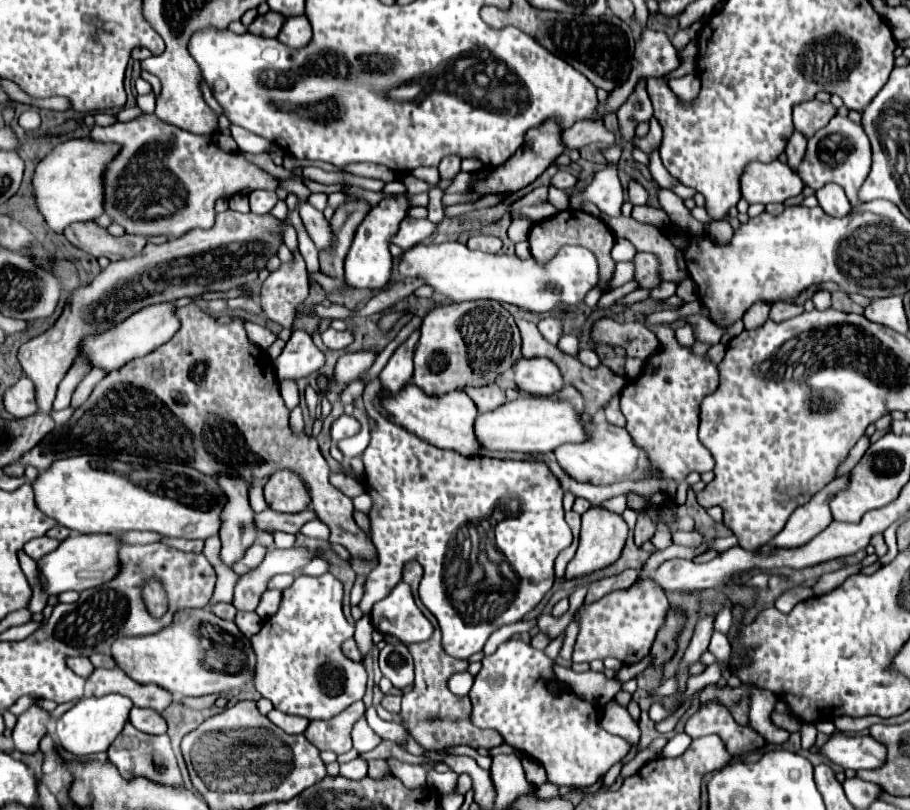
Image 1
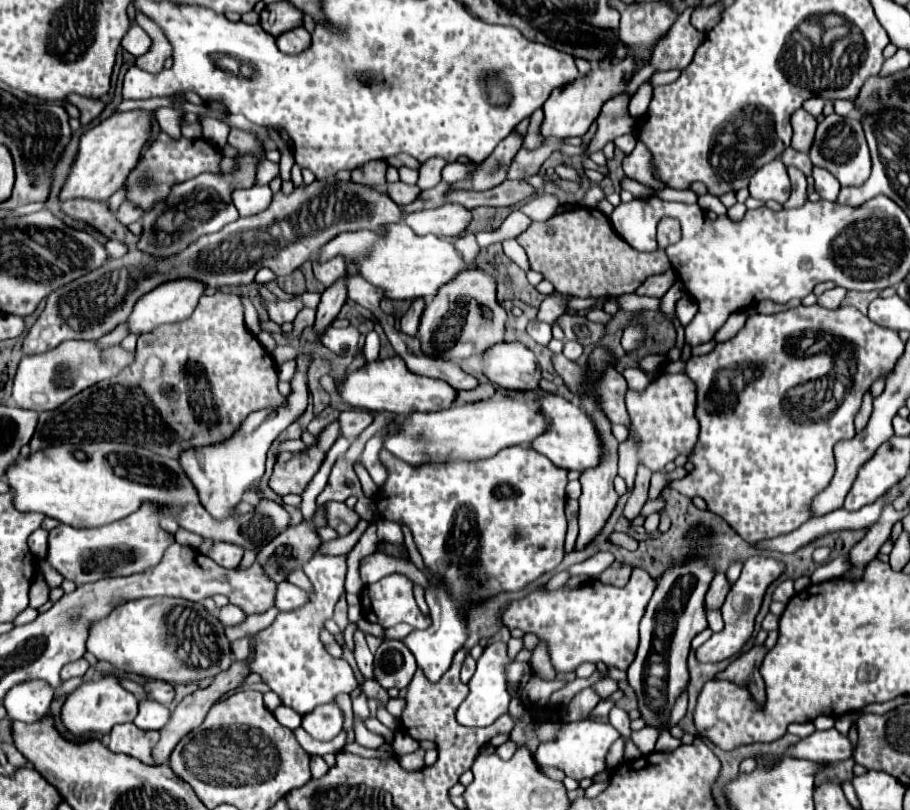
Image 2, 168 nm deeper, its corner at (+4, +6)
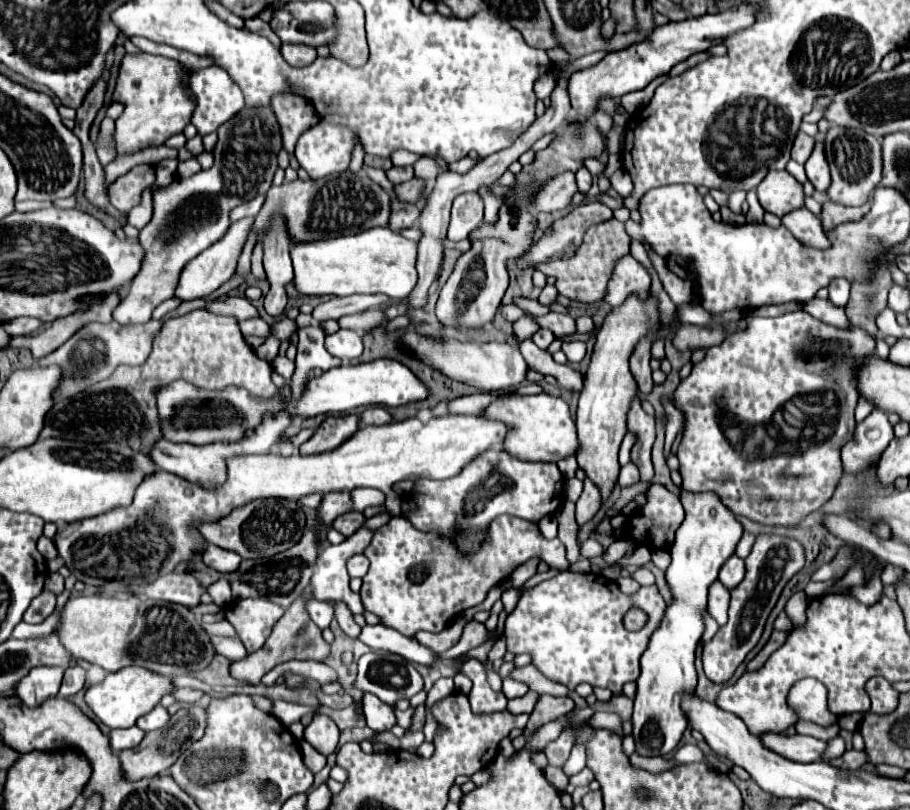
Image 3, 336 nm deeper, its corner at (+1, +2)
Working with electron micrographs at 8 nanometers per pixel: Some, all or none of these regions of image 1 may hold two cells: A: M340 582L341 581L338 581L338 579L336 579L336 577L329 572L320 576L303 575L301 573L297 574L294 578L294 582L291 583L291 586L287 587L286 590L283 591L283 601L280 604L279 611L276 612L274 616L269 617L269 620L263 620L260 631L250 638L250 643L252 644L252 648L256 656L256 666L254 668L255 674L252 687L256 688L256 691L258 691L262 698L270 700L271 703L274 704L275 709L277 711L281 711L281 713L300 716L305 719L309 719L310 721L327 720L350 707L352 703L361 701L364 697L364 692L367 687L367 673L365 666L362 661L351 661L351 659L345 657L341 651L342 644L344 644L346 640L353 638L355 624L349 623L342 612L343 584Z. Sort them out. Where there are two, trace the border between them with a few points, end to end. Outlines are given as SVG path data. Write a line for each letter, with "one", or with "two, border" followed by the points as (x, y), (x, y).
A: one

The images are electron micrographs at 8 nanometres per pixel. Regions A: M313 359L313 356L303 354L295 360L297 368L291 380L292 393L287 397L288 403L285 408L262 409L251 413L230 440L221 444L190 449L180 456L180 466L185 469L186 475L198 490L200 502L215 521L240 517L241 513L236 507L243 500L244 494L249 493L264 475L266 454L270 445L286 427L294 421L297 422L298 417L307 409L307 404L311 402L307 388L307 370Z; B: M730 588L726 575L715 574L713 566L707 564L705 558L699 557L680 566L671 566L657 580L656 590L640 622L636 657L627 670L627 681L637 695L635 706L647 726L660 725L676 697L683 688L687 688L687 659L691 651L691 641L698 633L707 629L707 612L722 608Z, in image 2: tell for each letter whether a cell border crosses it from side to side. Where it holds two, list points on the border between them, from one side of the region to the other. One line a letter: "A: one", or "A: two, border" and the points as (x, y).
A: one
B: two, border (715, 574), (704, 595), (703, 603), (706, 612)

